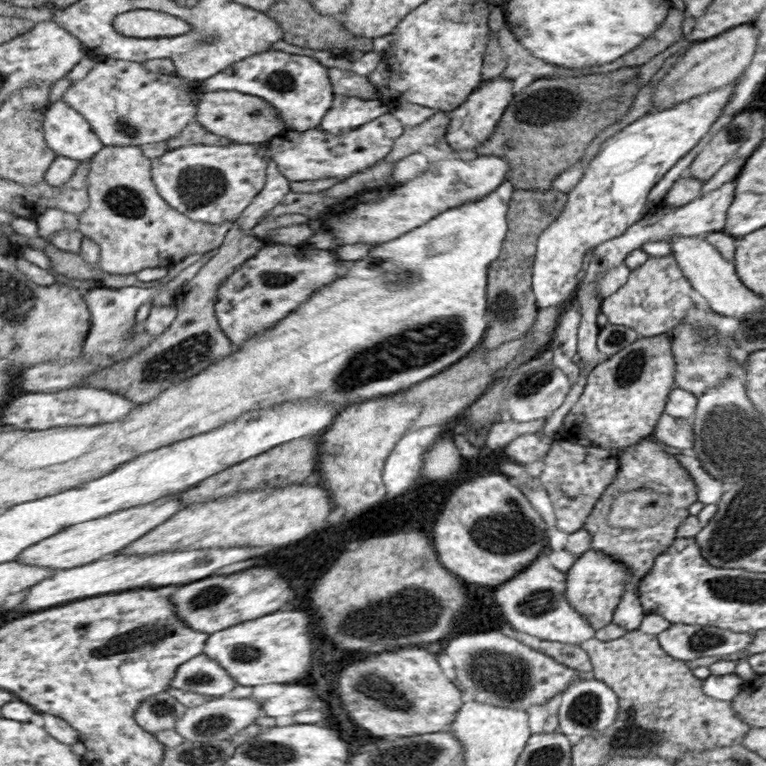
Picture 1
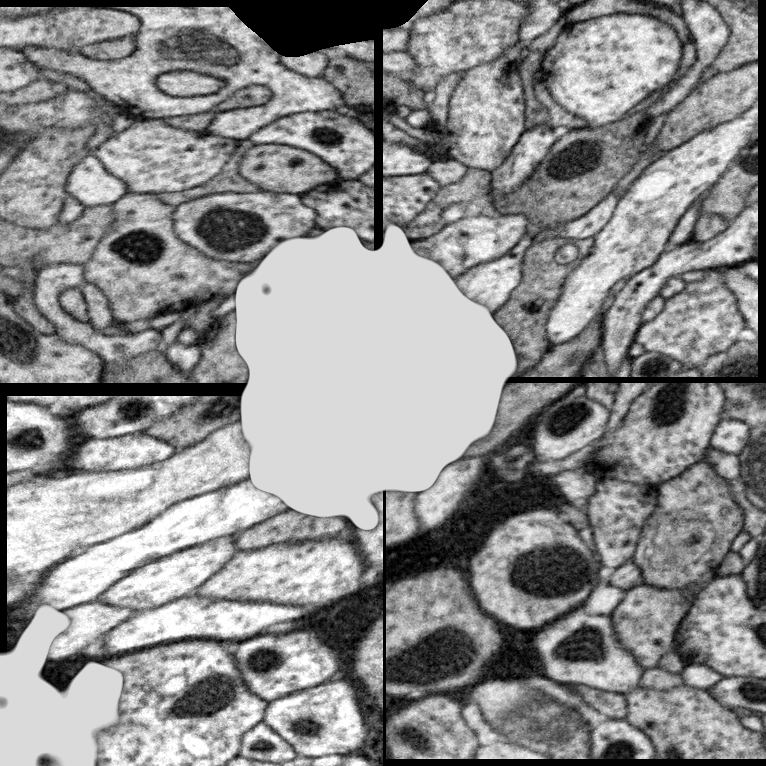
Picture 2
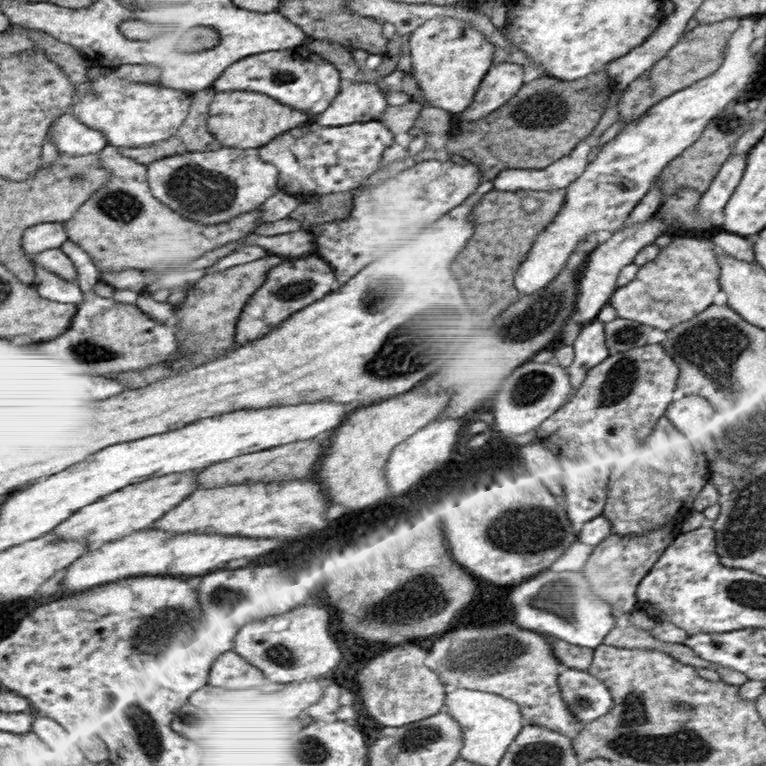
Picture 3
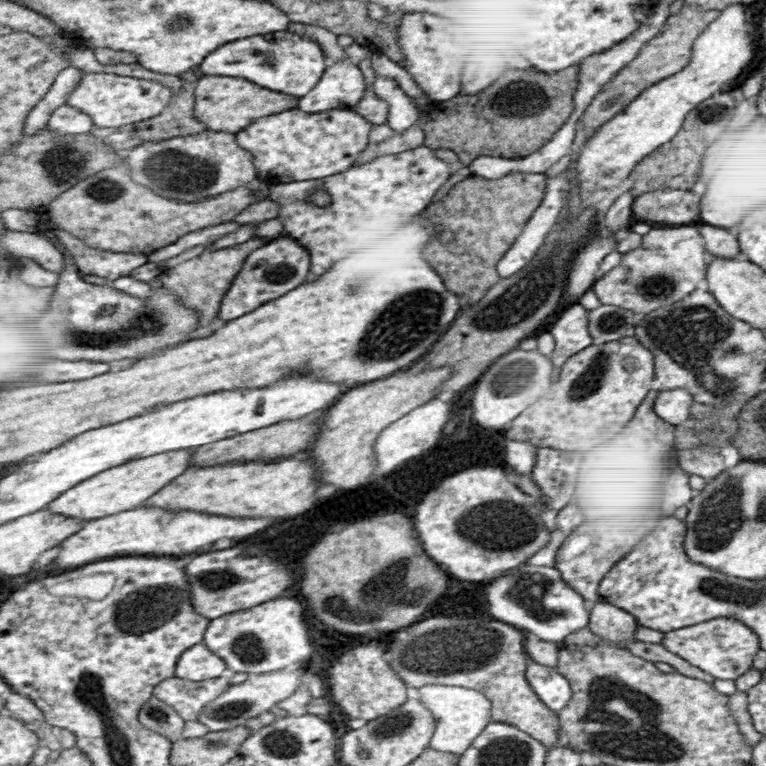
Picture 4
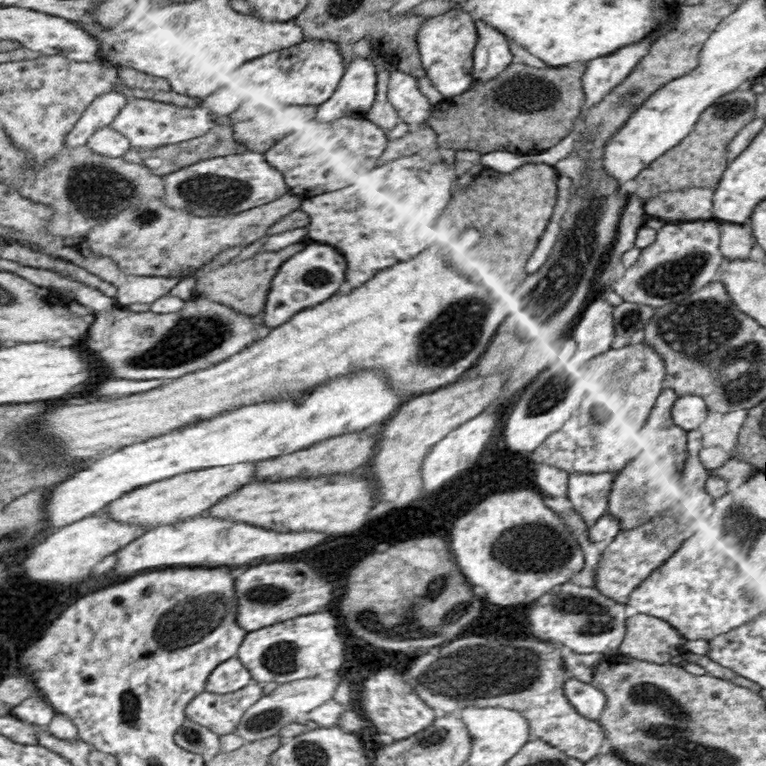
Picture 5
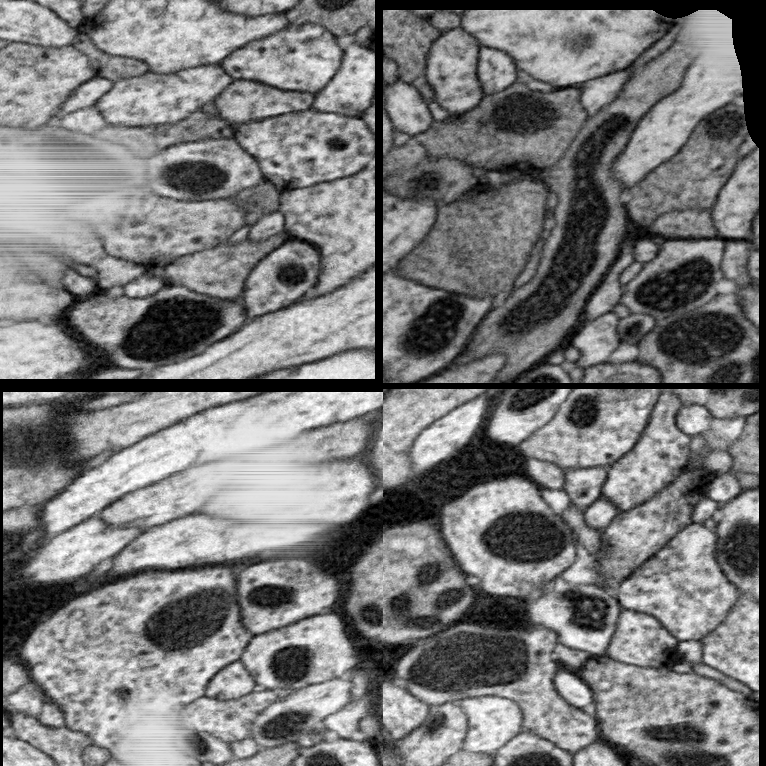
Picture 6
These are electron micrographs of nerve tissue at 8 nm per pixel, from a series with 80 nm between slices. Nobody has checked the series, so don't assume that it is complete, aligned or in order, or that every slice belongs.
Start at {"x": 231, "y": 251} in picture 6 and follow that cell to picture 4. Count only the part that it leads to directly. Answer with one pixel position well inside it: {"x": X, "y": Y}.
{"x": 202, "y": 282}

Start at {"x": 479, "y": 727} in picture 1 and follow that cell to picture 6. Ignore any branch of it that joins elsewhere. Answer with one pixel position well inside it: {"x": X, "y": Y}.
{"x": 495, "y": 722}

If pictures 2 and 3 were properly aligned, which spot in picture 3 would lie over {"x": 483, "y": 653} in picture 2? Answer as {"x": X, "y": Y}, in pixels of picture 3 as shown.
{"x": 450, "y": 602}

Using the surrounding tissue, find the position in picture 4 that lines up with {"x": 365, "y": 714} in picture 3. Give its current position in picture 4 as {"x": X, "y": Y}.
{"x": 329, "y": 706}

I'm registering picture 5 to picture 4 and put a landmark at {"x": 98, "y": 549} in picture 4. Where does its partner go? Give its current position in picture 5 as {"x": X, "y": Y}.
{"x": 142, "y": 563}

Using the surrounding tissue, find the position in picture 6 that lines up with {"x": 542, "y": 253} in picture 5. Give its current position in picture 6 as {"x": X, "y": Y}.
{"x": 533, "y": 268}

